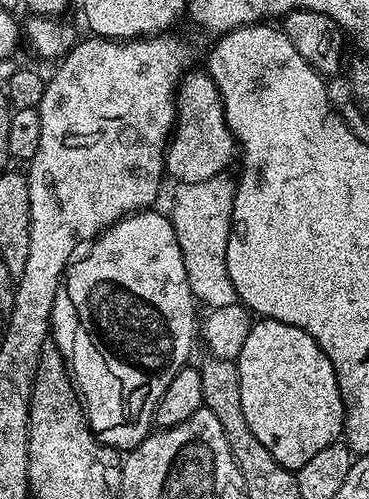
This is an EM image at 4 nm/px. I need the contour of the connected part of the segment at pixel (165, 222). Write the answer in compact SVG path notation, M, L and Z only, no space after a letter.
M149 208L122 217L119 222L110 225L94 241L90 242L88 249L91 250L83 258L80 256L67 266L67 272L63 274L59 282L59 290L51 312L50 336L57 343L59 350L63 352L63 356L67 358L72 378L85 406L87 424L91 426L92 433L99 438L102 444L110 445L116 451L134 449L147 438L148 433L152 432L157 403L161 399L161 395L165 395L165 387L169 387L169 383L173 383L173 375L177 375L177 371L181 371L188 364L187 356L191 353L191 344L197 341L197 317L195 321L197 300L191 293L189 279L186 278L185 259L181 247L178 246L177 235L174 233L170 216L166 212L155 212L154 208Z

